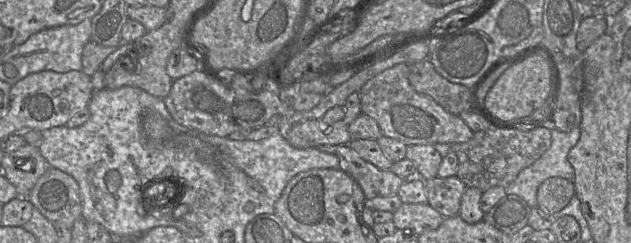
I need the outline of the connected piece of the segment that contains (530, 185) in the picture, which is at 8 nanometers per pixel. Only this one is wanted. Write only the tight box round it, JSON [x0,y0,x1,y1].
[506,128,580,207]

